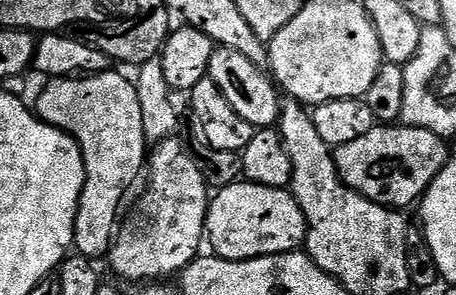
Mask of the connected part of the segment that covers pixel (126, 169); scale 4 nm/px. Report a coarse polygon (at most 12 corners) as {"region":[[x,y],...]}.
{"region":[[56,77],[37,116],[75,138],[74,248],[106,258],[149,161],[136,82]]}

